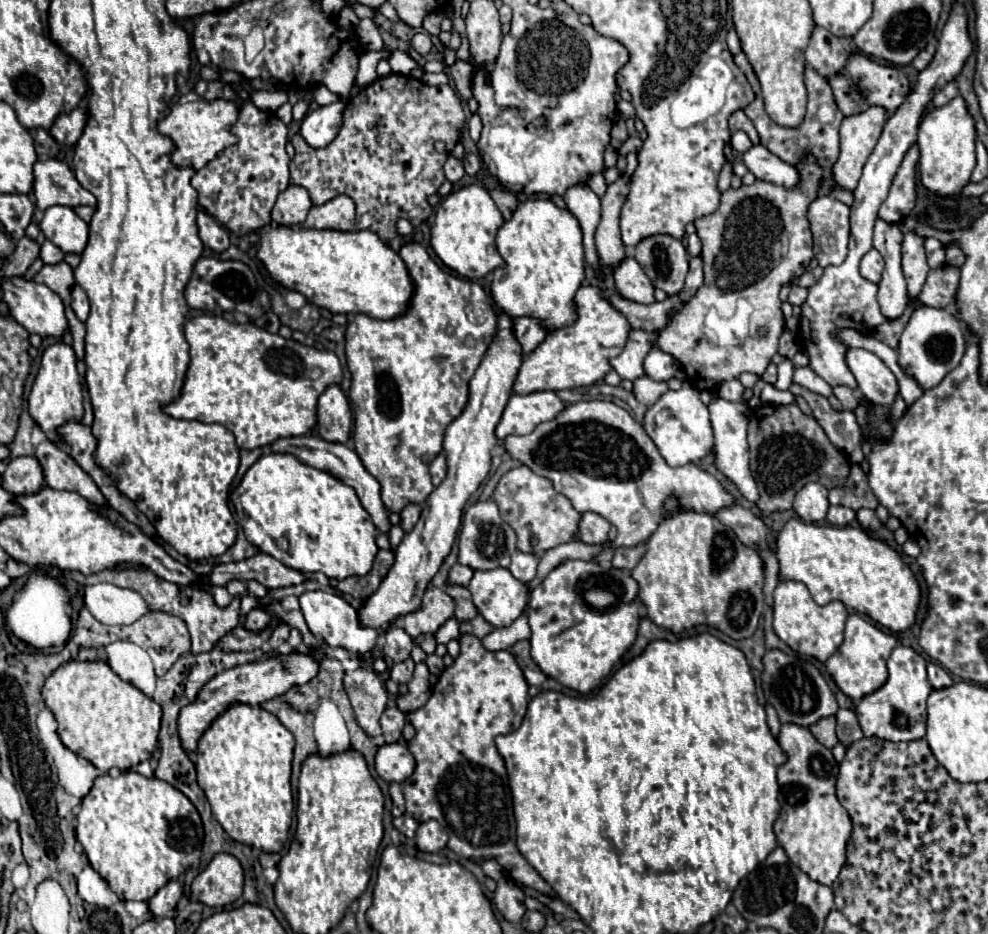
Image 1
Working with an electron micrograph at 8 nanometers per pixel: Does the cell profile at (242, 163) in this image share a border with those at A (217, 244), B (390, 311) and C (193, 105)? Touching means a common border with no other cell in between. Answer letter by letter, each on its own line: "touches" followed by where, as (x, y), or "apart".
A: touches (215, 219)
B: touches (262, 225)
C: touches (227, 146)

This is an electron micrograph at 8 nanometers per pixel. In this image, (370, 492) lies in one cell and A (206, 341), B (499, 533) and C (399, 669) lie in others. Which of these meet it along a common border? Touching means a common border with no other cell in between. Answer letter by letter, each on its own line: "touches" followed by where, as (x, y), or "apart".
A: touches (290, 436)
B: apart
C: apart

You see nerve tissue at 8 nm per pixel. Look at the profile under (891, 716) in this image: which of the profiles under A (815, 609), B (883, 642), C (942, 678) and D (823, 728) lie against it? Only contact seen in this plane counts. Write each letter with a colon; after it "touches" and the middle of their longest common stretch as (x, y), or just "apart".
A: apart
B: touches (884, 681)
C: touches (927, 677)
D: apart

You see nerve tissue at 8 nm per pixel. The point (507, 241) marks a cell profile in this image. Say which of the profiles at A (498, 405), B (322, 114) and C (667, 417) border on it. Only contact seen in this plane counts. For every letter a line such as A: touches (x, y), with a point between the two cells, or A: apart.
A: touches (507, 313)
B: apart
C: apart

